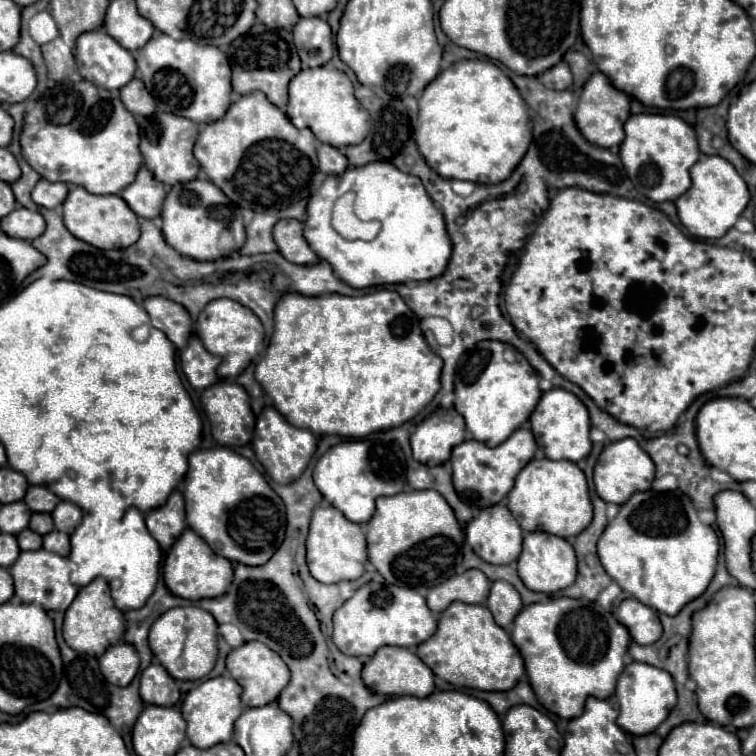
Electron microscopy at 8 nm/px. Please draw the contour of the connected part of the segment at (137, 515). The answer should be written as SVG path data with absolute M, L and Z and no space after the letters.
M131 507L119 521L109 525L101 525L91 513L87 513L81 525L71 535L69 559L77 565L77 569L71 573L71 581L77 587L91 583L93 577L103 577L109 583L115 607L119 607L121 611L129 611L143 607L153 593L159 579L161 549L147 531L141 511Z

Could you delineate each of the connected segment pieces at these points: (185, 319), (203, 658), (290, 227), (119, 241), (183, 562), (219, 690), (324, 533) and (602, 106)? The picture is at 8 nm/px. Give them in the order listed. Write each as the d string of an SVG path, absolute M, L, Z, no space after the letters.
M151 297L143 301L143 307L149 313L151 325L159 327L159 331L163 331L177 349L183 349L187 345L191 317L183 305L165 297Z
M173 607L163 613L149 631L149 647L155 659L173 679L197 681L205 677L217 659L217 623L211 613L199 607Z
M281 219L273 227L273 239L279 247L279 253L297 265L311 265L317 263L319 257L307 245L303 237L303 223L297 219Z
M71 187L63 203L63 223L73 237L99 249L127 249L139 239L139 217L119 195L91 195L83 187Z
M189 527L183 531L183 535L175 541L175 545L169 549L165 563L163 563L163 581L167 589L183 599L207 599L207 597L219 597L225 593L225 589L231 585L233 579L233 565L229 559L217 557L207 543L203 543L201 535L195 535Z
M229 675L213 677L191 689L181 705L181 715L187 721L187 739L199 749L209 749L217 743L227 743L233 737L233 723L241 715L241 687Z
M319 505L313 511L311 527L307 535L307 567L309 573L319 583L341 583L359 579L365 571L367 561L367 543L365 533L357 523L351 523L331 505Z
M595 71L591 79L583 85L583 91L579 95L579 103L575 109L575 125L579 127L581 135L589 143L595 143L597 147L605 147L605 149L617 147L625 139L623 123L627 121L627 117L629 117L629 97L623 91L615 89L603 73Z

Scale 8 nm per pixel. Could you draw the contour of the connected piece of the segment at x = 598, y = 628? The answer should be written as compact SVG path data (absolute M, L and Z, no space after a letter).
M559 597L559 599L549 599L545 603L525 605L515 617L515 623L511 627L511 639L525 659L525 669L529 675L529 683L537 695L537 701L549 713L565 719L579 717L583 713L587 697L607 699L609 695L613 695L617 677L625 667L623 657L631 643L629 631L615 617L611 631L607 613L601 605L587 599L571 599L571 597Z

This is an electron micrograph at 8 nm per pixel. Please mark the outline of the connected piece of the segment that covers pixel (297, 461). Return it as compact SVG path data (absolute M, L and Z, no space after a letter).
M265 407L261 411L261 415L257 417L257 425L255 425L251 447L253 447L259 463L265 467L267 475L275 483L291 483L309 465L309 461L311 461L311 457L315 453L315 443L317 443L317 439L315 439L315 435L311 431L299 429L299 427L287 423L283 419L283 415L275 407Z

